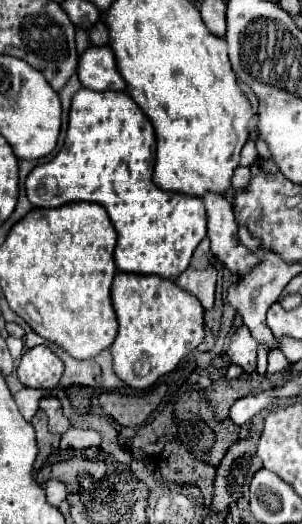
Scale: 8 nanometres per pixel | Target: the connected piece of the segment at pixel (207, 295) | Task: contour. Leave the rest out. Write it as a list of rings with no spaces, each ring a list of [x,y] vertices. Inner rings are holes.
[[[205,238],[195,248],[189,268],[175,280],[177,286],[195,294],[205,310],[211,310],[215,302],[215,282],[217,282],[215,264],[217,260],[209,250],[209,238]]]

